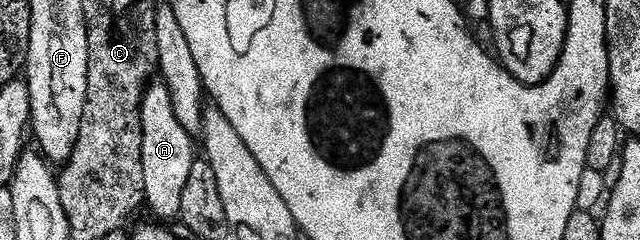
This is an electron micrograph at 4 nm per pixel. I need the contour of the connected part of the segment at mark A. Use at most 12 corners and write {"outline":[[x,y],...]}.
{"outline":[[166,82],[144,90],[145,207],[175,221],[197,152]]}

